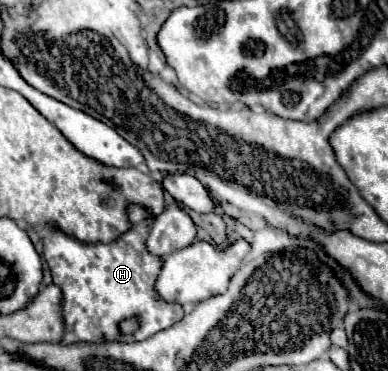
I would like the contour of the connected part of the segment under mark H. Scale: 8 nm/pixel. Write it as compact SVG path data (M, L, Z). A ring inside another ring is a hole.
M130 206L128 218L132 230L110 244L82 244L60 230L50 230L44 236L42 256L48 262L54 284L62 290L62 316L66 322L62 344L140 342L184 318L184 308L180 304L168 304L156 298L154 280L162 260L144 250L144 238L152 226L148 212L140 206ZM130 316L142 318L142 324L132 336L120 336L118 322Z

